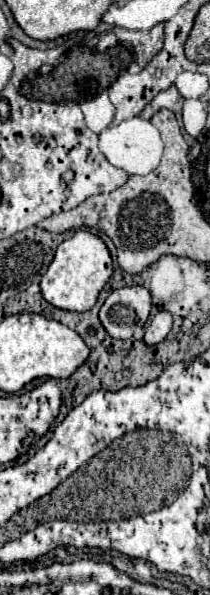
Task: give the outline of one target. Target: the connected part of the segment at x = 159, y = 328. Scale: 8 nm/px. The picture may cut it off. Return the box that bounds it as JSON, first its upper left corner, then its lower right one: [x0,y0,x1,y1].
[144,311,172,345]

